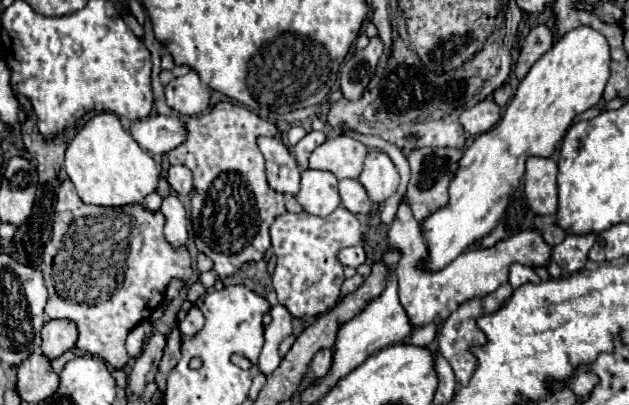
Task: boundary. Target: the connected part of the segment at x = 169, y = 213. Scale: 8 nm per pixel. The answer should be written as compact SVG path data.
M166 196L162 200L160 212L164 214L164 234L172 248L184 248L188 244L186 234L186 210L176 196Z

